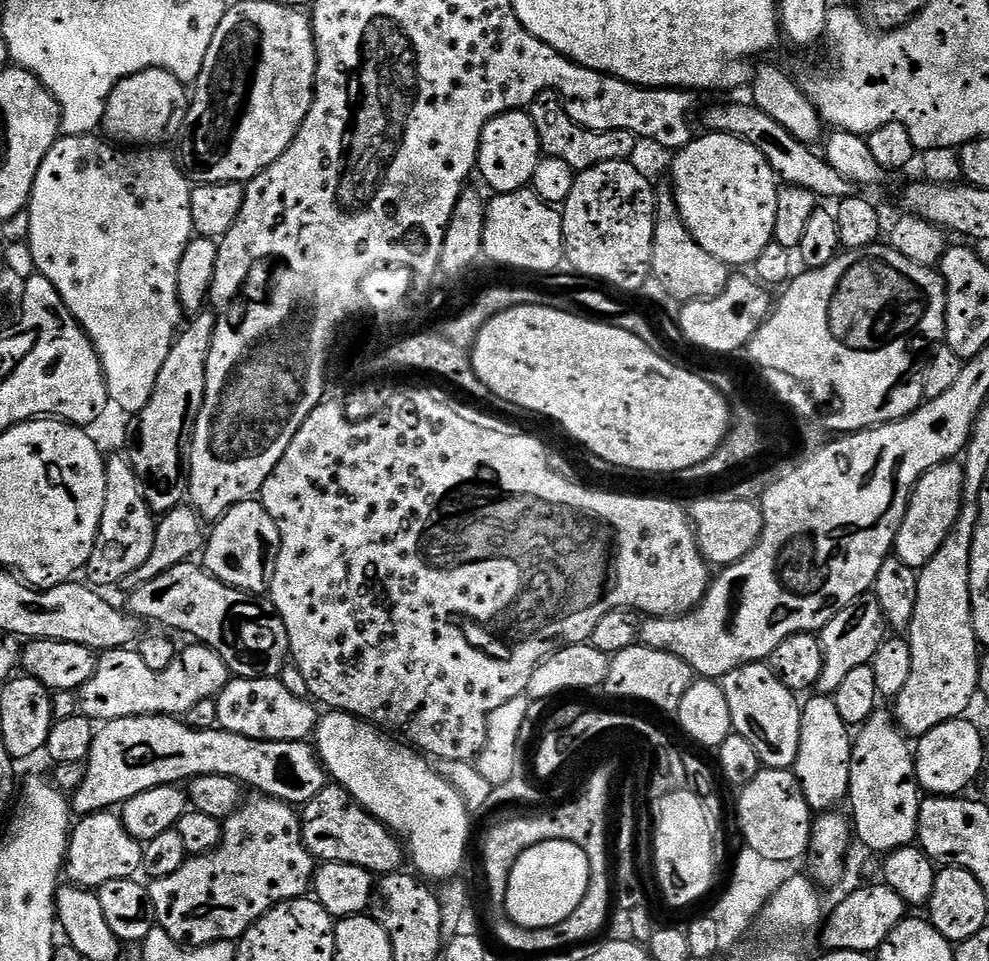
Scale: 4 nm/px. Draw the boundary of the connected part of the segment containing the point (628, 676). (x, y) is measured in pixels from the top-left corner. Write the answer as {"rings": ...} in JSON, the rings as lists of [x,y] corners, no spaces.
{"rings":[[[637,642],[609,659],[602,688],[620,700],[641,700],[644,704],[653,704],[664,712],[676,714],[680,710],[682,694],[686,694],[693,679],[692,668],[686,666],[682,658],[674,658],[674,654],[666,654],[666,650],[650,650],[650,646]]]}

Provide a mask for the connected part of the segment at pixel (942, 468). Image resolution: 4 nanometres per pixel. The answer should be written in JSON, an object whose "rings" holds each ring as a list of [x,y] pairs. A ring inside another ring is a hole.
{"rings":[[[959,463],[939,464],[922,474],[922,478],[912,488],[912,497],[908,499],[908,509],[896,535],[894,556],[910,568],[924,568],[926,562],[938,554],[938,546],[946,542],[960,513],[963,493],[964,469]]]}

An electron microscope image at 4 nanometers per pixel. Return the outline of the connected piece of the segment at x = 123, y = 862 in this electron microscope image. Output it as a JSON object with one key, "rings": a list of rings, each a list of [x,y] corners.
{"rings":[[[115,811],[95,812],[89,816],[80,816],[71,825],[68,838],[66,876],[73,885],[95,890],[114,878],[135,877],[141,871],[144,862],[144,850],[141,841],[136,840],[121,822]]]}

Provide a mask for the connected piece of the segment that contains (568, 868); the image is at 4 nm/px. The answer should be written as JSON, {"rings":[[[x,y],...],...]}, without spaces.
{"rings":[[[561,840],[532,844],[530,850],[523,852],[518,862],[514,862],[514,870],[510,870],[502,907],[508,911],[505,912],[507,919],[523,928],[558,926],[558,922],[566,922],[566,918],[578,910],[578,902],[586,898],[591,877],[590,862],[582,846]]]}

